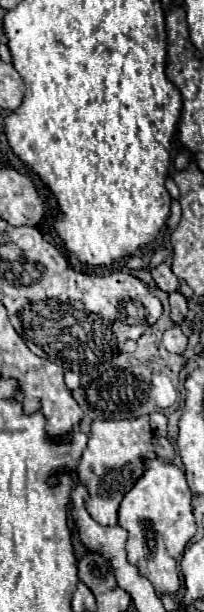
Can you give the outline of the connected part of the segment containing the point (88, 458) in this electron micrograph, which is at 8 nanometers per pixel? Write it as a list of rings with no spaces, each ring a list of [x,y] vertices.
[[[148,416],[116,422],[92,420],[88,446],[80,458],[76,476],[80,484],[86,484],[86,510],[96,522],[104,526],[114,526],[118,522],[118,506],[124,494],[144,474],[144,462],[148,458],[156,458],[156,452],[152,448],[152,430],[148,424]]]

